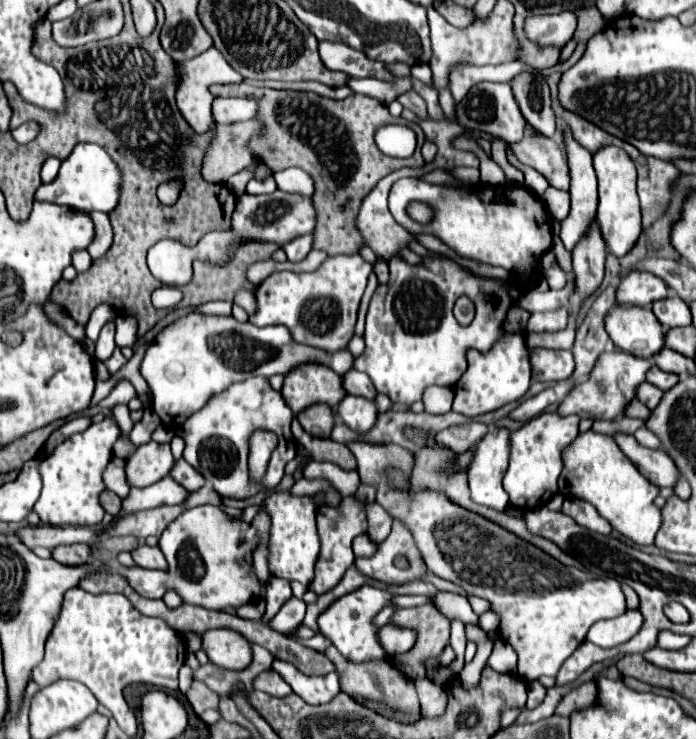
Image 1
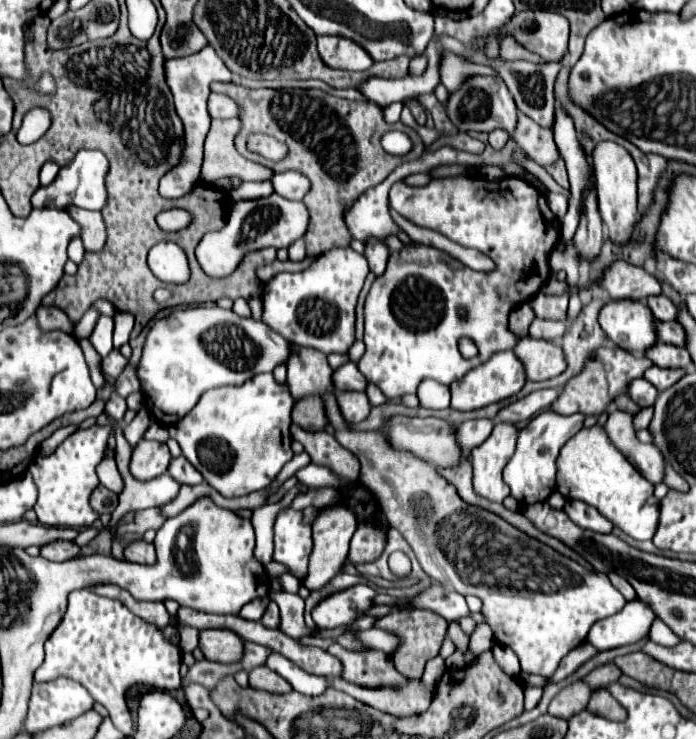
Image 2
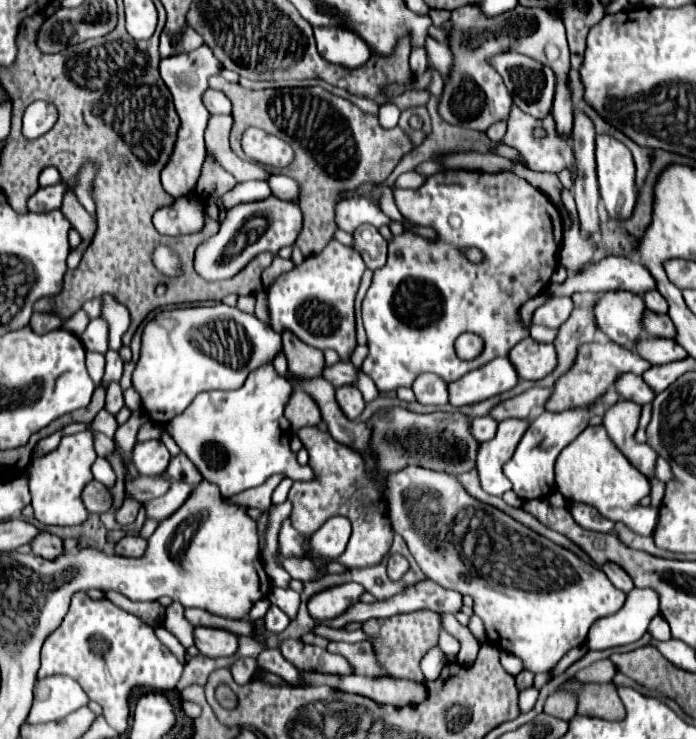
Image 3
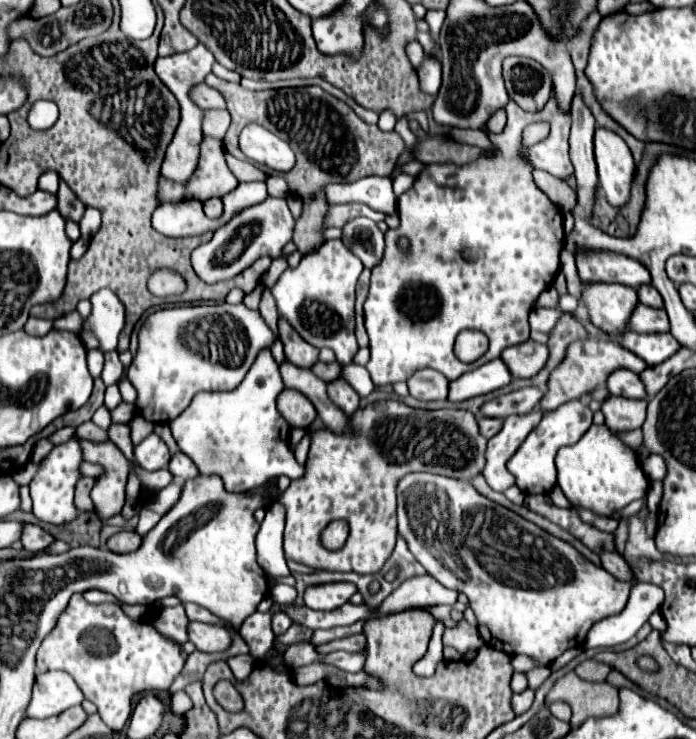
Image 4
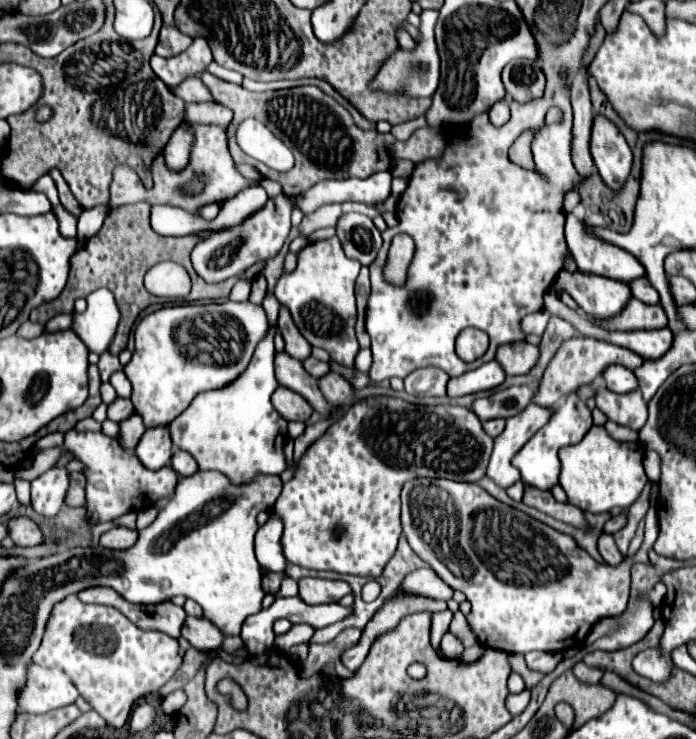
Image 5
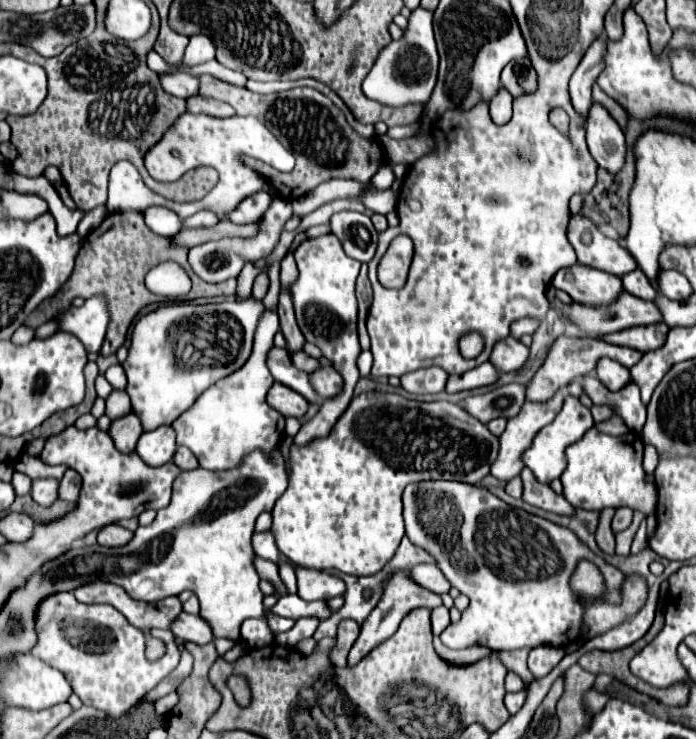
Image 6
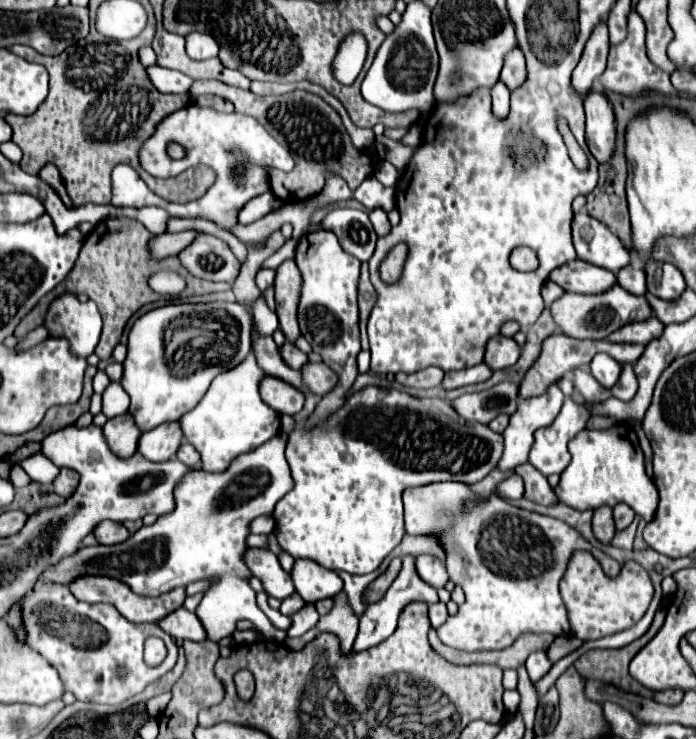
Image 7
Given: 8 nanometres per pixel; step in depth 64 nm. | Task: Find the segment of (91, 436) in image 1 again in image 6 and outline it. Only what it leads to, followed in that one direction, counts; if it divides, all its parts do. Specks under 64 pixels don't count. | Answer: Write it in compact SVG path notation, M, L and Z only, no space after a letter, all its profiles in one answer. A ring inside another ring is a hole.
M48 478L32 482L32 498L42 506L50 506L56 500L56 492L58 492L58 480Z

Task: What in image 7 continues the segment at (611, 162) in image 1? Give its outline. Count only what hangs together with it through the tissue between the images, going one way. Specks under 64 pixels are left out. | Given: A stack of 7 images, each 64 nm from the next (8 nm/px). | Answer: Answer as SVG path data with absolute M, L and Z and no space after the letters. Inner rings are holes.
M592 88L584 96L584 110L586 110L586 144L592 156L604 164L614 150L614 112L606 96Z

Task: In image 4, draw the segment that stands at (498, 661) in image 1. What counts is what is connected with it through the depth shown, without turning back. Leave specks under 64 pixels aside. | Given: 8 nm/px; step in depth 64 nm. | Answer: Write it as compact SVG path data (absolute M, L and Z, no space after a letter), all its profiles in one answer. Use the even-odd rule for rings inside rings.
M520 654L520 656L512 656L512 666L514 666L516 672L528 672L528 670L536 668L536 660L532 660L530 656Z

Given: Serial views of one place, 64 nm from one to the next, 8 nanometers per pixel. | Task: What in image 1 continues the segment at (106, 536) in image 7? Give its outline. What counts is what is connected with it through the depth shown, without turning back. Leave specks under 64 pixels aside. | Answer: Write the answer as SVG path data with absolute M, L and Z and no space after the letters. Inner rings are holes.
M138 546L134 548L132 552L132 560L142 566L142 568L158 568L158 570L164 570L164 556L158 548L152 548L152 546Z

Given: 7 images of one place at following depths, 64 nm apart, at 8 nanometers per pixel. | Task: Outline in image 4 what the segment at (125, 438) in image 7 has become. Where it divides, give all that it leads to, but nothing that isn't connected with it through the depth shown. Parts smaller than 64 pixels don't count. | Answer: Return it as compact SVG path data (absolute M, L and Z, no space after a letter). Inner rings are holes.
M134 416L128 422L128 426L130 426L130 438L132 438L134 446L138 446L144 440L144 436L148 436L154 430L154 424L146 422L142 416Z

